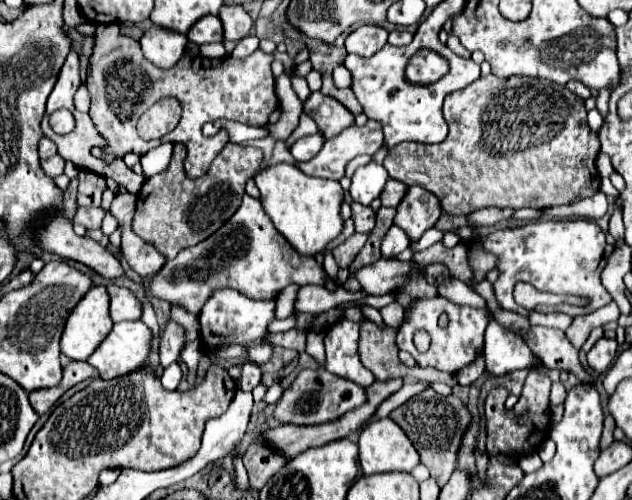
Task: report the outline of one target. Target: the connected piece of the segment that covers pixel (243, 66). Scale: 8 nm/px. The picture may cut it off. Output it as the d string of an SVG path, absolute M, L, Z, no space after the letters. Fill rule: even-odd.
M96 25L94 51L88 65L86 87L90 91L90 117L98 133L106 141L104 147L96 147L94 155L104 163L122 159L126 153L146 155L160 143L182 143L188 151L184 171L190 179L202 177L218 153L208 153L208 145L202 145L202 125L212 119L234 119L246 125L264 125L270 113L278 107L274 91L274 75L270 65L272 53L256 49L246 59L226 55L222 59L208 59L202 55L184 53L182 59L170 69L158 69L152 65L140 49L140 43L132 37L120 35L118 25ZM162 97L176 97L182 103L182 119L170 135L158 141L144 141L136 133L136 123L142 113Z

